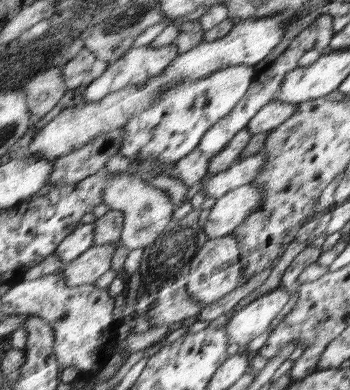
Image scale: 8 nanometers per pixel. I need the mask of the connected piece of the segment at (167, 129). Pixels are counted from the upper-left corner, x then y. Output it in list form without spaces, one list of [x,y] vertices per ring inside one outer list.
[[[229,66],[209,74],[205,79],[187,81],[168,91],[163,98],[153,103],[151,108],[123,126],[127,138],[121,142],[121,154],[137,160],[159,160],[168,164],[184,159],[201,142],[203,135],[225,115],[235,110],[253,84],[254,66]]]

